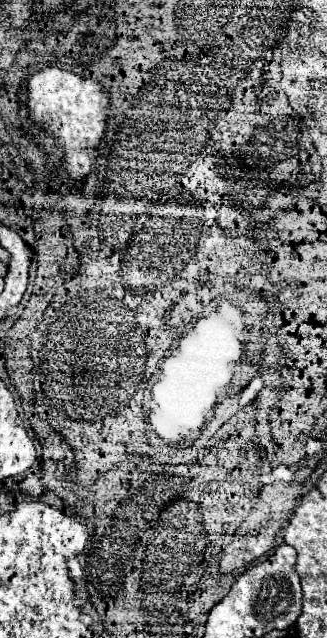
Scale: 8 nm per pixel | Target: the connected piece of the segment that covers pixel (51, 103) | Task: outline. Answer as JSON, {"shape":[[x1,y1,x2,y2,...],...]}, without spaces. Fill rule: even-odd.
{"shape":[[44,69,28,81,28,109,36,123,44,125,52,135,60,139,60,147,66,157,66,171,78,185,94,169,96,145,100,143,108,117,108,95,94,79,82,79,76,73,64,69]]}

